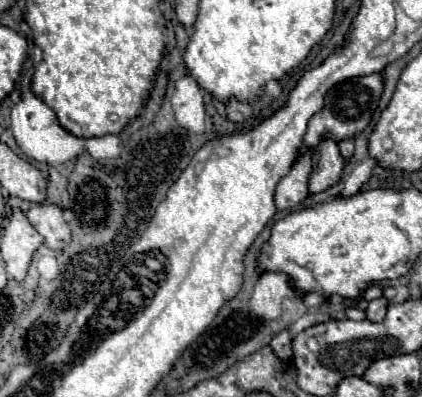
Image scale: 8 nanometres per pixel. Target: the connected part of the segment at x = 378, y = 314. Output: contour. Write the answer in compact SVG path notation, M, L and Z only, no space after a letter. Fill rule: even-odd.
M375 298L375 300L371 300L369 302L369 306L367 306L367 318L371 320L371 322L381 322L383 318L385 318L385 314L387 314L387 306L389 306L389 300L387 298Z

